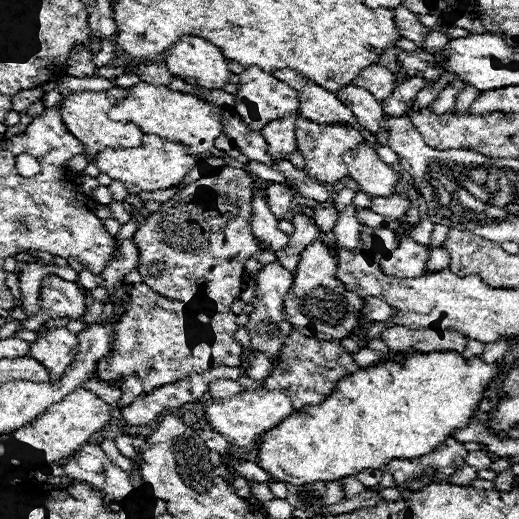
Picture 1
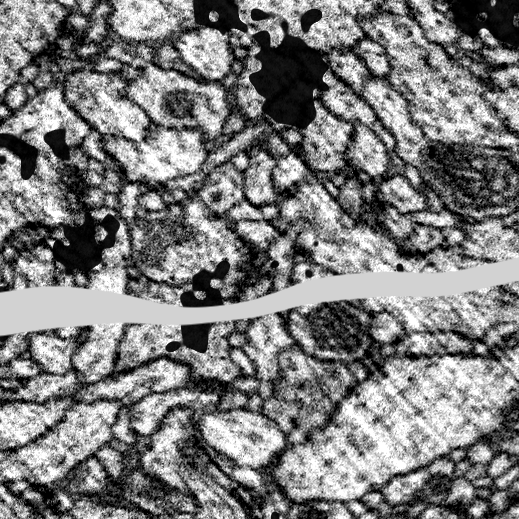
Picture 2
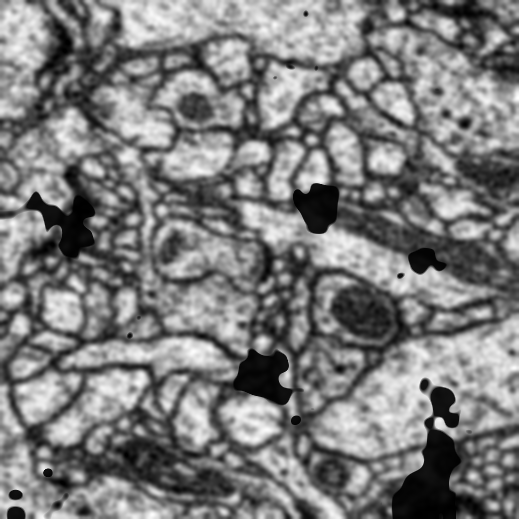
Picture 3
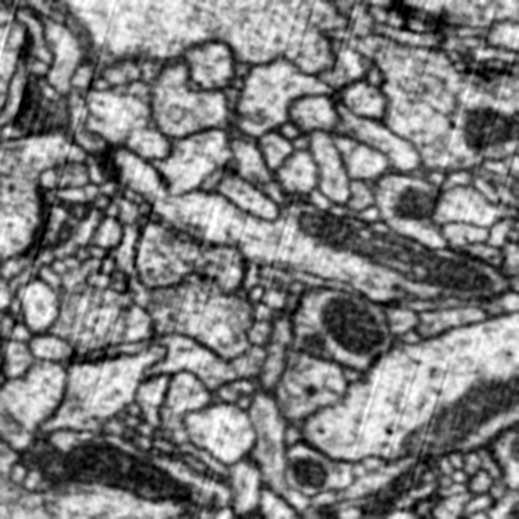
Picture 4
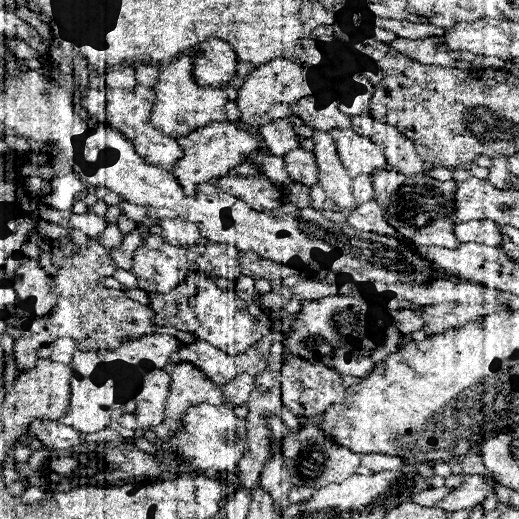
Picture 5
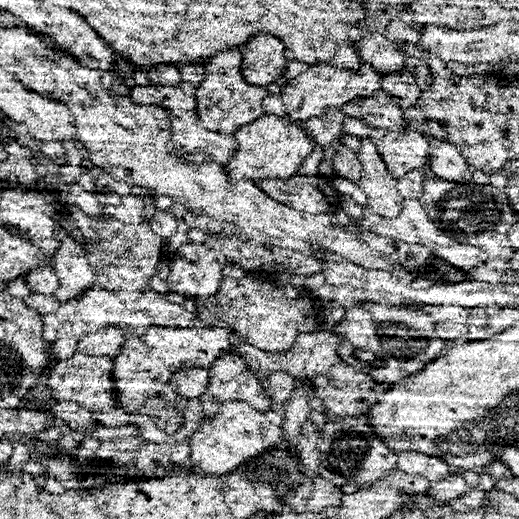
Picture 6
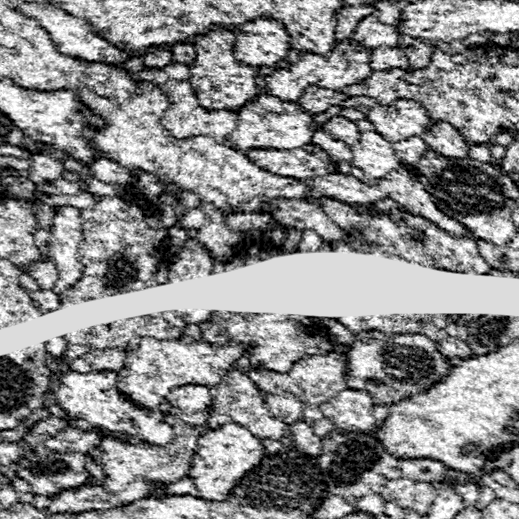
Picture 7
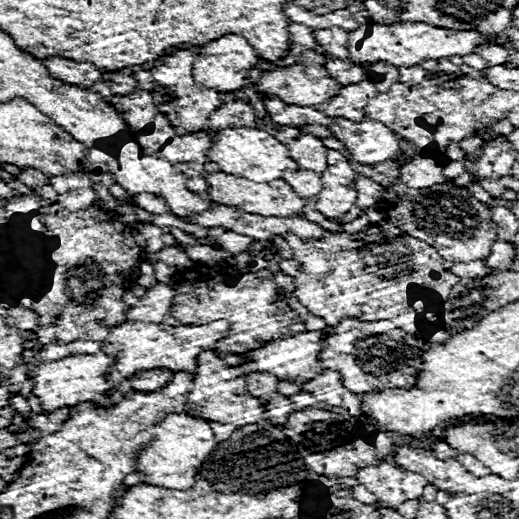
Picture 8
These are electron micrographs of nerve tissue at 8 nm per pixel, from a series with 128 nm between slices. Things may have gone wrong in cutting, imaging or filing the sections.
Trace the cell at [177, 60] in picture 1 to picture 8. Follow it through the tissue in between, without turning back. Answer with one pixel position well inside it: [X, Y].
[224, 64]

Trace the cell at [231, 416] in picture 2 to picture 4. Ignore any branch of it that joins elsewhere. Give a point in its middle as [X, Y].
[224, 430]

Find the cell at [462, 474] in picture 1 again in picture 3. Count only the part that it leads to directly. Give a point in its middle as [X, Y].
[474, 477]

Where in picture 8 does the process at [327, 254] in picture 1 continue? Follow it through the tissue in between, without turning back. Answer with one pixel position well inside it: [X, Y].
[374, 356]

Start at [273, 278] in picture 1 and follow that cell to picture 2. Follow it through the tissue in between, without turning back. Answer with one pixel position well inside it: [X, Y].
[267, 336]

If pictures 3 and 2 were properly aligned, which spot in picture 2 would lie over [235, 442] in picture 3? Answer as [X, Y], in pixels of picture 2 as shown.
[216, 463]

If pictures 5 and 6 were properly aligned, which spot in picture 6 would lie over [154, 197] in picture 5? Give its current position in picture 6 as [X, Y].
[196, 194]

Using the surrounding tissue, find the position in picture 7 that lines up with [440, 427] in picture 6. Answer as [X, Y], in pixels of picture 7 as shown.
[441, 439]

